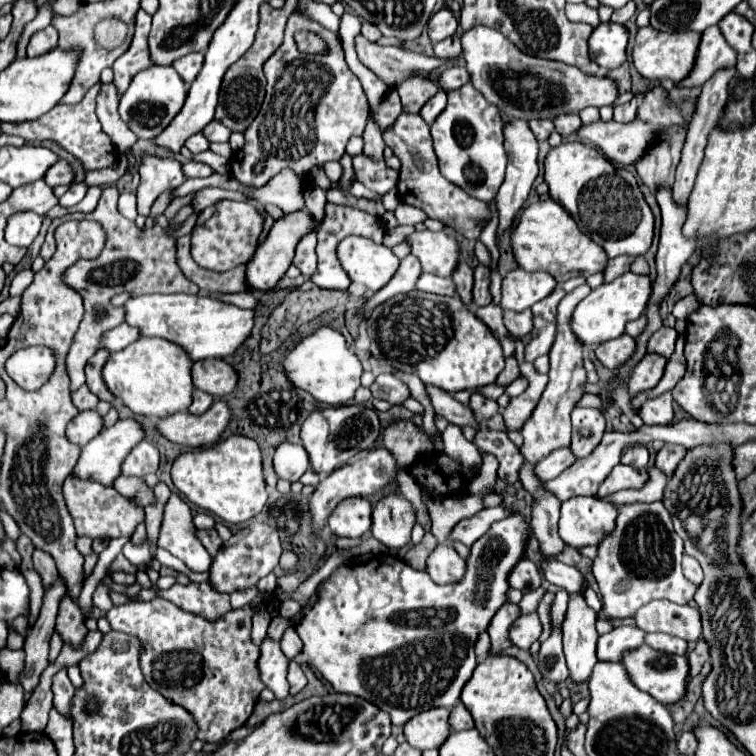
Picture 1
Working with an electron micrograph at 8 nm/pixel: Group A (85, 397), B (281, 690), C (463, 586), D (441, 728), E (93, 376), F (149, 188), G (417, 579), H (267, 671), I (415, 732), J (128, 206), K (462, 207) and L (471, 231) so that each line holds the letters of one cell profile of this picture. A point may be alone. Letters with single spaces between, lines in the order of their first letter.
A
B H
C G
D I
E
F
J
K L

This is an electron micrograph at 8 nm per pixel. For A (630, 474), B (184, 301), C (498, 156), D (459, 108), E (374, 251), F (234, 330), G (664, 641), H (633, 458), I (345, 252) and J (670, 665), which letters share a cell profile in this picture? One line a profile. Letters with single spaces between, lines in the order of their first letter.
A
B F
C D
E I
G
H
J

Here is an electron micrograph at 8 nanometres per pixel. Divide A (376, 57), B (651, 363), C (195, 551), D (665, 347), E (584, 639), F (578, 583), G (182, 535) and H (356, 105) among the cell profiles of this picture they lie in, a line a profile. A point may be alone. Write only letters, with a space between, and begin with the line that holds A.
A
B
C G
D
E
F
H

